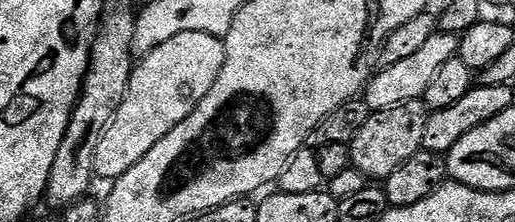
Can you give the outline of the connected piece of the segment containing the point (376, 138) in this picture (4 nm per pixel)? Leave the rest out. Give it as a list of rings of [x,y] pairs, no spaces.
[[[422,100],[410,101],[380,113],[372,113],[370,119],[357,131],[351,140],[351,168],[361,171],[368,179],[385,179],[405,163],[405,159],[413,159],[423,149],[425,139],[425,123],[428,108]]]

